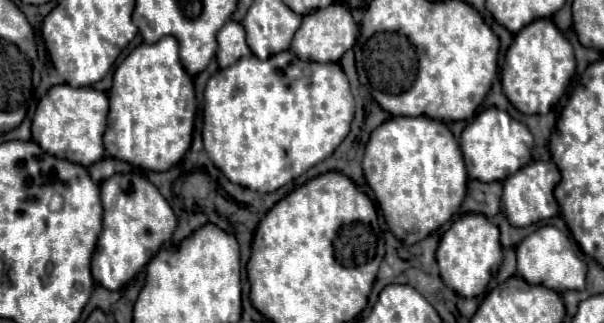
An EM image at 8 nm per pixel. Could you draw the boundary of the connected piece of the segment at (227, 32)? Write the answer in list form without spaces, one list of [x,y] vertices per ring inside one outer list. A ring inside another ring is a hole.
[[[227,21],[225,27],[221,27],[221,31],[217,33],[217,43],[219,43],[217,49],[219,67],[229,67],[237,59],[251,55],[251,49],[245,41],[243,25],[237,21]]]

